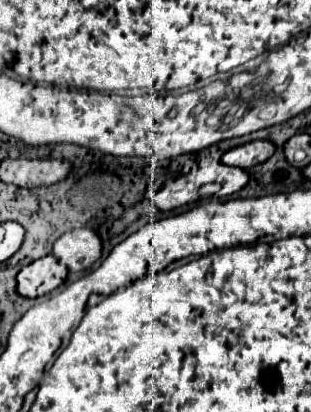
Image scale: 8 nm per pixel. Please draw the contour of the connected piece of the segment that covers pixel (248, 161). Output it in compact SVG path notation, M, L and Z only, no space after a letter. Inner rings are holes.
M254 140L254 142L248 142L244 146L236 146L236 148L228 150L222 156L222 162L230 164L230 166L252 168L256 164L266 162L274 154L274 150L276 150L276 146L270 140Z

